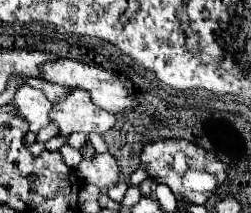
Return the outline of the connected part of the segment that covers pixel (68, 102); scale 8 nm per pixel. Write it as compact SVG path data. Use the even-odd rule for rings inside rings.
M74 89L64 101L52 105L50 121L58 127L58 135L70 135L74 131L102 135L114 125L116 119L112 113L98 109L86 91Z

